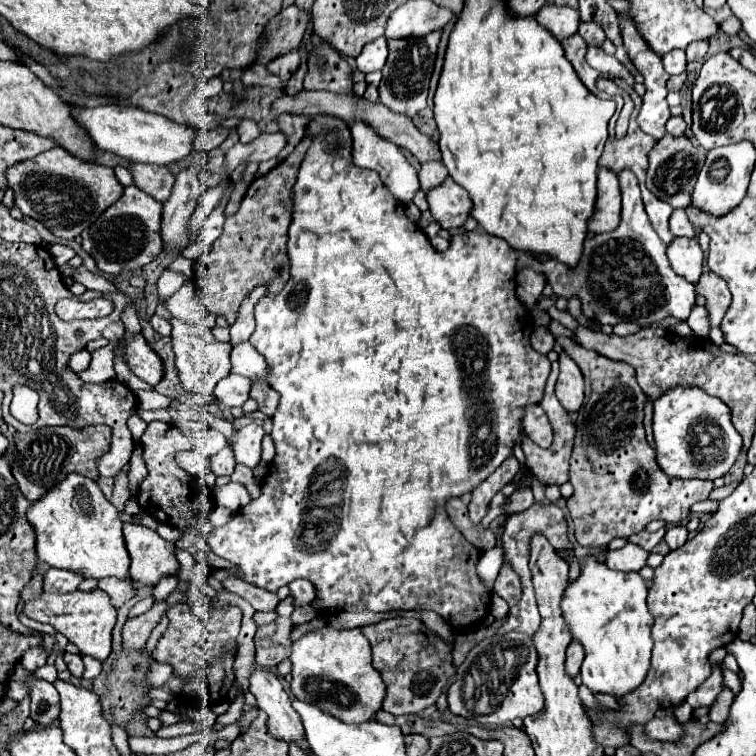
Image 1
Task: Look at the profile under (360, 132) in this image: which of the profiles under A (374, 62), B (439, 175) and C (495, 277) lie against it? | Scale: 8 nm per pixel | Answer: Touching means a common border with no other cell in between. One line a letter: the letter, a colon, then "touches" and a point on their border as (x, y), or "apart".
A: apart
B: touches (419, 180)
C: touches (371, 169)

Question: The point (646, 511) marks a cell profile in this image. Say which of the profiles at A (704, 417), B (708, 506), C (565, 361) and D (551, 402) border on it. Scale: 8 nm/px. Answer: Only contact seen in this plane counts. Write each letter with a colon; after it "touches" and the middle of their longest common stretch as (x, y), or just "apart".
A: touches (673, 476)
B: touches (697, 502)
C: touches (582, 376)
D: touches (575, 436)

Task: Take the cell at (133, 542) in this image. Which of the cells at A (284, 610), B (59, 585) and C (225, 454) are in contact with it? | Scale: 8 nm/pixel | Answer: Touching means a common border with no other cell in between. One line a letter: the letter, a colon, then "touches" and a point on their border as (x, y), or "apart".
A: apart
B: apart
C: apart

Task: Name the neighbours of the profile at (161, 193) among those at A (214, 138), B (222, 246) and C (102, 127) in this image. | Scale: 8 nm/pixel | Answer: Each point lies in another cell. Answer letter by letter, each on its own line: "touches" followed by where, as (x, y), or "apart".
A: apart
B: apart
C: touches (148, 163)

